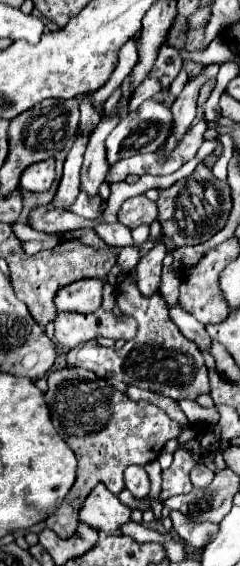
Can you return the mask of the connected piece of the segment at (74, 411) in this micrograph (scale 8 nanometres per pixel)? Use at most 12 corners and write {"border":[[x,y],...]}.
{"border":[[86,369],[48,375],[56,431],[80,463],[48,529],[70,539],[78,511],[124,469],[156,461],[182,425]]}

